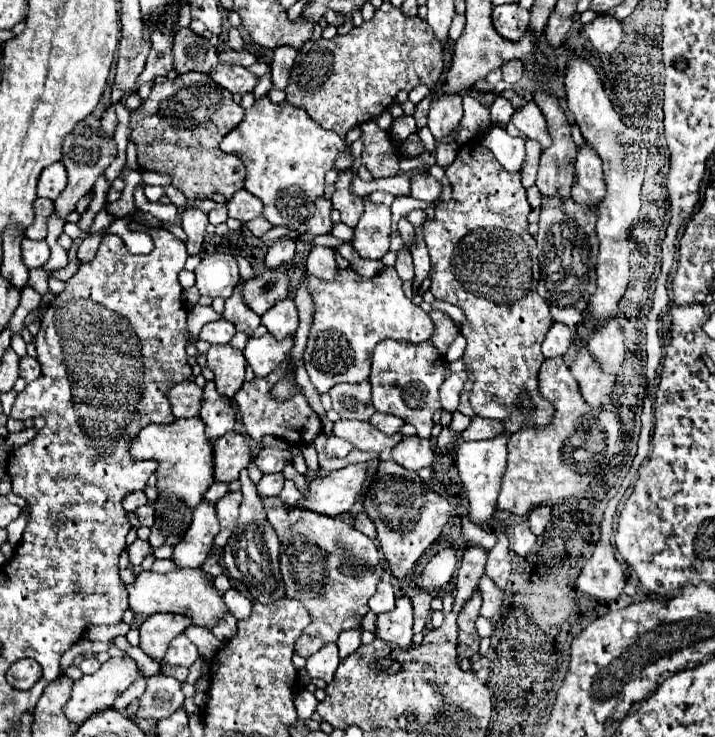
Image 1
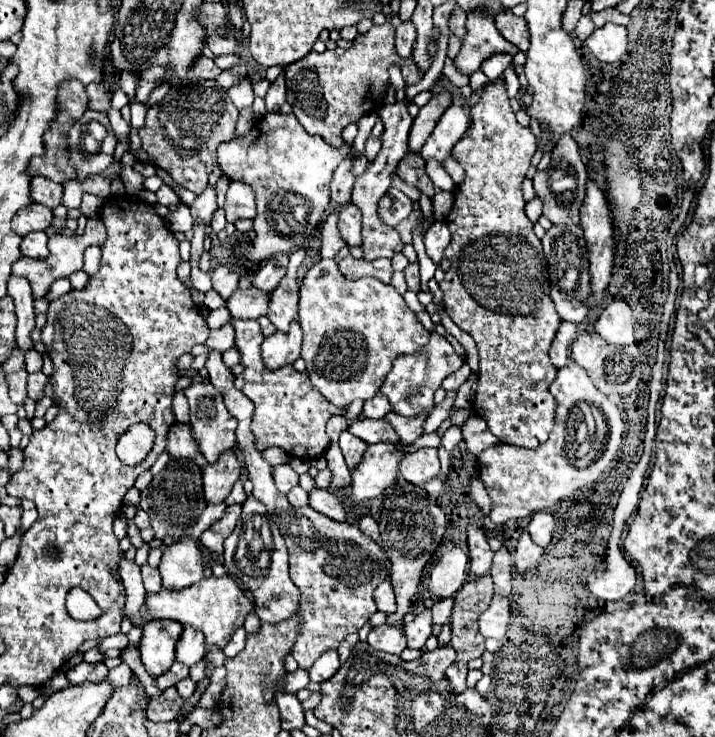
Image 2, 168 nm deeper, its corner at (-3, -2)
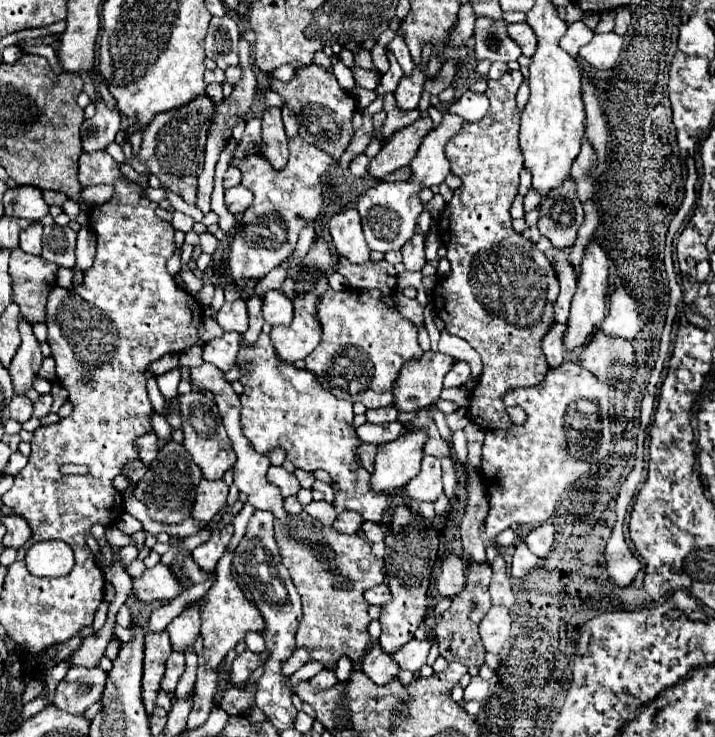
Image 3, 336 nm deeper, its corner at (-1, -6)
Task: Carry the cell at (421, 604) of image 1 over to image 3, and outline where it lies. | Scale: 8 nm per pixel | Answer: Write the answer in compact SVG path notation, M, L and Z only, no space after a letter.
M413 638L411 642L407 642L407 646L401 646L393 654L393 658L399 664L399 668L407 668L411 672L417 672L425 664L427 654L429 654L429 648L431 648L431 642L427 638L425 640Z

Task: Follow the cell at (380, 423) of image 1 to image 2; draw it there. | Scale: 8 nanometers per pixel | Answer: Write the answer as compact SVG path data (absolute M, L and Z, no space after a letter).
M389 412L385 418L393 424L395 432L399 434L399 442L413 444L417 438L423 436L423 422L427 420L427 414L417 416L417 418L405 418L405 416L399 416L395 412Z

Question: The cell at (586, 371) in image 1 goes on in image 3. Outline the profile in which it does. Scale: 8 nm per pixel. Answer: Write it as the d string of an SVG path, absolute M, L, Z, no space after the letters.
M597 330L579 352L579 364L599 380L609 382L629 374L629 366L635 364L633 360L635 352L629 340L605 336L601 330Z

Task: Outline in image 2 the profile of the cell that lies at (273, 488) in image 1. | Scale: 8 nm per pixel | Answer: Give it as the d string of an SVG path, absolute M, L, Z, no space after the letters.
M289 464L275 466L275 470L273 470L273 478L275 478L275 486L277 486L277 490L281 490L283 494L287 494L293 486L299 484L299 476L297 476L297 472L295 472Z

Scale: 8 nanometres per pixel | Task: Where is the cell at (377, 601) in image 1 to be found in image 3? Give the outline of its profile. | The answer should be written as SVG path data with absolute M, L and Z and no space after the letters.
M381 584L381 586L375 586L375 588L367 590L367 592L365 592L365 600L367 600L369 604L381 608L381 606L385 606L385 604L391 600L391 592L389 592L389 588L387 588L385 584Z

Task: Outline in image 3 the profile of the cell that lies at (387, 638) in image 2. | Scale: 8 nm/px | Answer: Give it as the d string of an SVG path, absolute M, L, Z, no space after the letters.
M379 644L371 646L371 650L363 656L361 668L375 684L387 684L399 674L399 666L395 666L391 654L383 652Z

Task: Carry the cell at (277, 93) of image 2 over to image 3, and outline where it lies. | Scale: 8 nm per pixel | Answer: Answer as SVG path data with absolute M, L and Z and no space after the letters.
M267 108L263 114L263 144L261 154L275 166L287 164L287 136L281 122L281 108Z

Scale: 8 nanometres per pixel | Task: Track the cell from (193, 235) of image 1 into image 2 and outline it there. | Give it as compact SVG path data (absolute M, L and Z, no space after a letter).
M207 184L207 188L195 198L195 202L191 204L191 214L195 220L205 220L211 222L213 212L217 210L217 202L215 202L215 188Z

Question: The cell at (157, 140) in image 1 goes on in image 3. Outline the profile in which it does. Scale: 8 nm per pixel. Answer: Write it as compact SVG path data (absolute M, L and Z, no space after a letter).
M201 94L199 98L187 102L187 106L181 106L179 110L157 114L151 120L151 126L143 130L143 142L139 152L141 162L145 162L149 172L161 180L163 188L175 192L187 204L195 204L197 198L197 178L203 172L207 128L211 126L211 116L215 116L215 108L217 102L211 96Z

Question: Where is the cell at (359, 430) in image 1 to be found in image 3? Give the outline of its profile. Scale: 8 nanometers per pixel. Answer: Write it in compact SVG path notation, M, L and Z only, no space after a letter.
M365 422L363 426L357 428L357 436L361 442L367 442L367 444L387 444L395 438L399 438L403 434L403 426L401 422L385 422L385 424L371 424L371 422Z

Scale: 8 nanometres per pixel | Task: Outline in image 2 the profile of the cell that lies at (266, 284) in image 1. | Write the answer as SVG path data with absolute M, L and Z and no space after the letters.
M237 288L225 306L231 318L235 320L249 320L249 318L257 320L259 316L267 314L267 302L269 302L269 294L257 294L257 290L253 288L247 290Z

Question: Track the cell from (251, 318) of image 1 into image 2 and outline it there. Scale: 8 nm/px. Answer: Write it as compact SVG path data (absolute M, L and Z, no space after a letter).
M231 320L231 324L237 330L235 346L241 354L241 364L245 368L243 374L235 380L235 386L255 404L251 430L257 436L259 450L263 452L275 446L285 450L289 456L303 460L313 460L323 456L331 446L331 440L325 432L325 424L331 416L345 414L347 406L339 408L331 404L325 396L319 394L317 388L311 386L307 372L297 372L292 364L287 364L279 370L265 368L261 360L263 332L257 320Z

